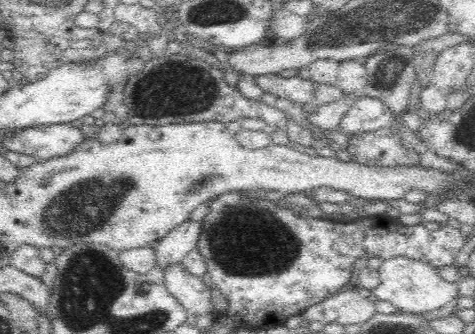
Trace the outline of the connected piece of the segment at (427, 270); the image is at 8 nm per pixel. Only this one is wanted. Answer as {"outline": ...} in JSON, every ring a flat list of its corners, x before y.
{"outline":[[405,256,388,258,382,260,378,273,380,283,373,290,374,300,392,302,397,306,399,312,429,317,445,312,459,296,456,282,444,281,434,266,420,260,413,260]]}

